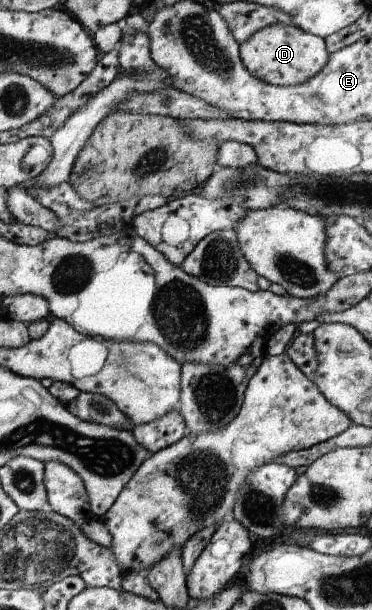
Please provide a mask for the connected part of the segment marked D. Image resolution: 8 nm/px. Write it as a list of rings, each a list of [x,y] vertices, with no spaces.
[[[277,23],[262,28],[251,39],[241,43],[242,59],[251,75],[273,85],[296,86],[307,81],[326,65],[329,58],[325,39],[304,32],[294,24]]]

